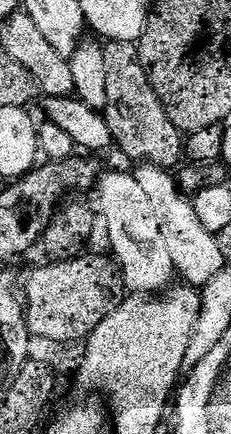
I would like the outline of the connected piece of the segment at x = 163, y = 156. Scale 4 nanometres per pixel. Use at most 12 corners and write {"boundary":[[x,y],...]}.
{"boundary":[[104,44],[104,121],[130,159],[175,169],[186,144],[139,47]]}

